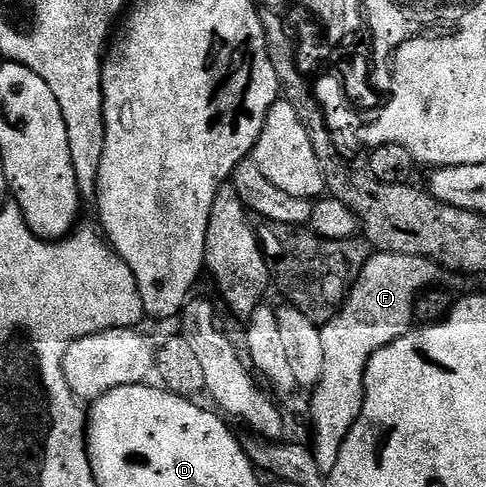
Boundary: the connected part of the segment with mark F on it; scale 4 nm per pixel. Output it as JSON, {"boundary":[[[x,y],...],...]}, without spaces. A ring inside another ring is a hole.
{"boundary":[[[371,254],[368,265],[364,265],[356,285],[350,288],[346,302],[339,307],[332,321],[328,321],[321,328],[324,345],[324,373],[321,382],[312,391],[314,396],[310,399],[310,419],[314,422],[312,450],[316,463],[322,471],[338,469],[340,449],[348,433],[354,428],[354,422],[360,417],[360,409],[364,405],[364,377],[368,361],[377,351],[384,349],[389,343],[396,341],[415,326],[414,306],[418,296],[437,284],[434,282],[437,281],[438,274],[440,274],[440,268],[431,259],[415,255]]]}

